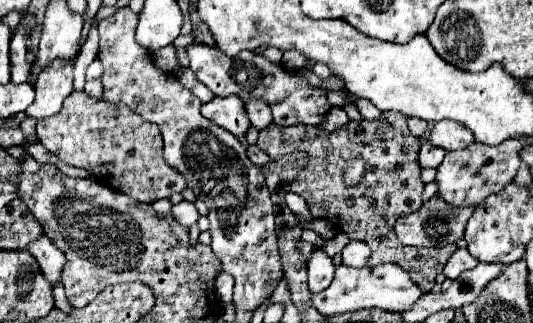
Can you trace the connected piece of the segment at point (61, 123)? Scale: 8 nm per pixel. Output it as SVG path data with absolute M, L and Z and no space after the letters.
M73 92L65 98L59 114L37 122L37 136L39 136L41 144L49 152L59 156L63 162L91 172L99 182L113 186L113 190L117 186L117 190L121 194L127 194L137 202L153 204L155 200L169 198L171 194L183 192L187 188L183 174L177 172L175 168L171 168L163 158L163 138L161 138L157 124L143 120L139 114L135 114L125 104L111 104L111 102L105 102L101 98L99 100L91 98L85 92Z

